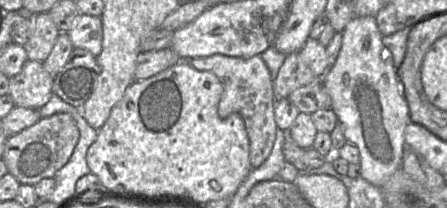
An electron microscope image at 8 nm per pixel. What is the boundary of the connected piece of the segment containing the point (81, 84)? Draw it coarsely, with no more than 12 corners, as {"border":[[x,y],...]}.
{"border":[[74,48],[53,93],[82,108],[99,75],[97,57]]}

